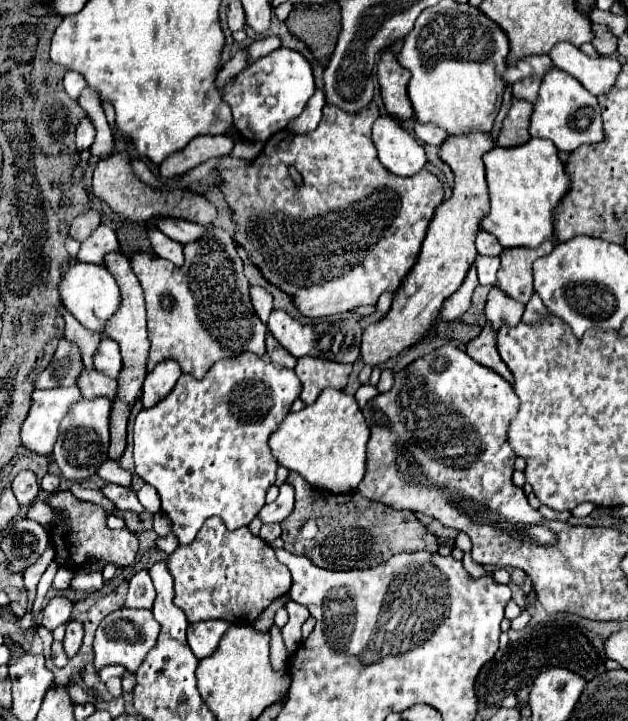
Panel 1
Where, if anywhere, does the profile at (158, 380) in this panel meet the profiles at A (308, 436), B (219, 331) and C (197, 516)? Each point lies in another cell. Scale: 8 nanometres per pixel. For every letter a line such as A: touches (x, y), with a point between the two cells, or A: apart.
A: apart
B: touches (165, 360)
C: touches (166, 395)

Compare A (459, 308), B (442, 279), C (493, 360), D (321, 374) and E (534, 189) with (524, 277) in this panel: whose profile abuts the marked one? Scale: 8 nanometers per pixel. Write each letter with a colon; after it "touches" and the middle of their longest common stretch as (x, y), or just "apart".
A: apart
B: apart
C: apart
D: apart
E: touches (529, 247)

